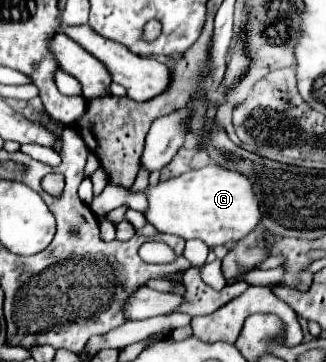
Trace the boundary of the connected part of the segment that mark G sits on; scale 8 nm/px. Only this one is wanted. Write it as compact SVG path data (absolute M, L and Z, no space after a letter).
M201 143L200 151L195 153L191 164L192 171L187 171L187 173L183 173L183 175L179 175L179 177L171 177L171 179L167 179L167 181L161 181L161 183L157 183L157 185L149 185L149 187L147 187L145 195L147 195L147 201L149 201L149 211L143 213L145 219L147 219L147 223L151 223L159 233L177 235L177 237L183 237L183 239L201 239L201 241L207 243L207 247L237 243L237 241L243 239L249 231L253 231L253 227L255 227L255 225L259 223L259 219L261 219L261 211L259 211L259 207L257 207L257 197L253 195L253 185L249 183L249 179L245 179L245 175L237 175L237 173L233 173L233 171L225 171L223 167L217 167L217 164L214 163L214 161L206 157L206 152L201 149Z

